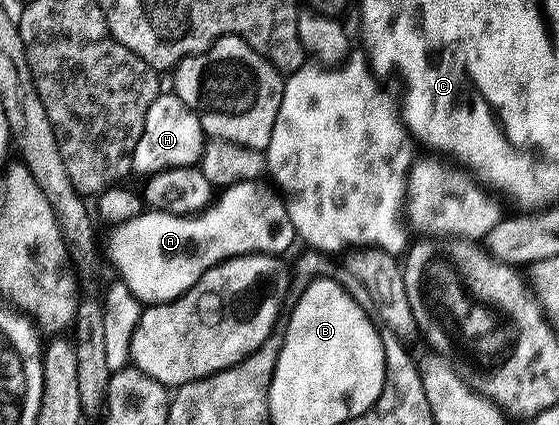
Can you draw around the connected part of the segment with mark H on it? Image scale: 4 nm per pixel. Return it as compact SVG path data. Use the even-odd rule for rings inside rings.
M159 93L152 108L148 108L144 132L140 136L140 144L136 144L133 173L151 176L162 170L193 167L201 159L203 145L204 135L198 114L185 106L177 94Z

